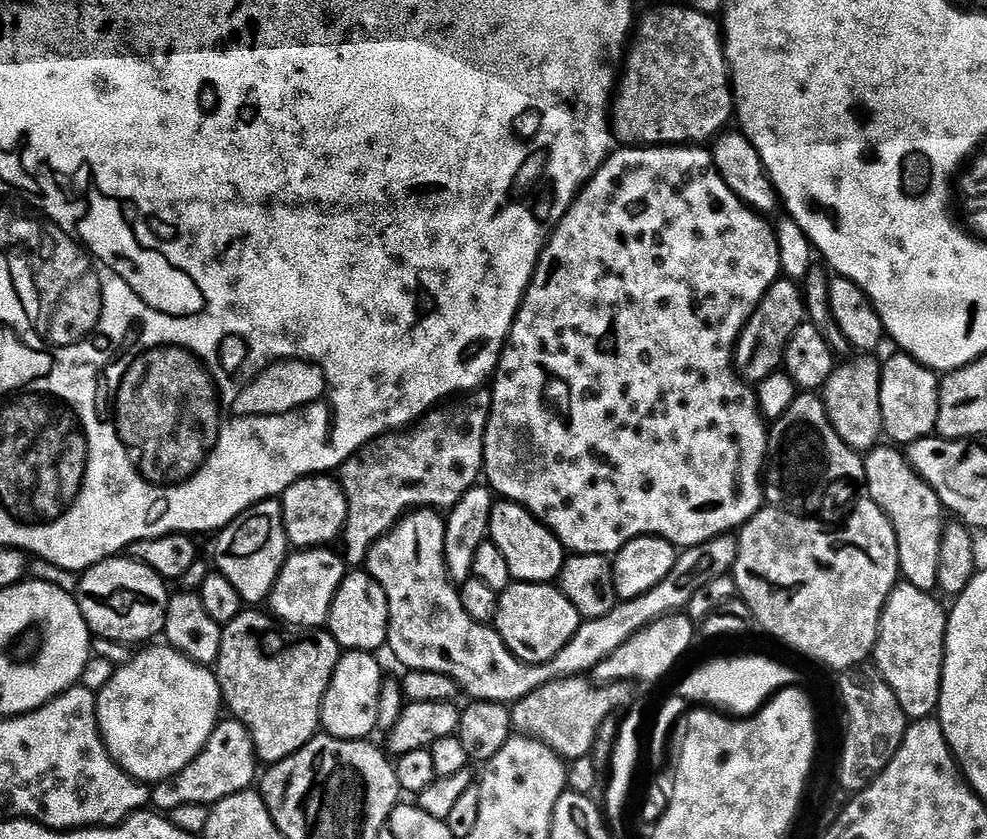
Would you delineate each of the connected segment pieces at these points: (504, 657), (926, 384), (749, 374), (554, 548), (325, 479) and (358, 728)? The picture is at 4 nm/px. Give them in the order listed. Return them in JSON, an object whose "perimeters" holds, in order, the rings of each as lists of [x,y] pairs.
{"perimeters":[[[[417,508],[409,511],[404,519],[388,531],[388,535],[376,541],[368,552],[366,571],[386,590],[388,599],[388,642],[396,660],[405,664],[405,669],[413,672],[433,672],[449,676],[461,693],[469,692],[473,701],[489,700],[492,703],[511,705],[528,696],[543,684],[563,678],[568,668],[576,664],[564,664],[564,660],[553,660],[543,664],[523,664],[502,642],[495,630],[478,630],[478,625],[460,601],[457,585],[452,583],[448,566],[444,562],[444,522],[445,517],[431,508]]],[[[895,354],[882,364],[880,374],[880,397],[882,398],[882,422],[884,436],[900,446],[912,444],[936,432],[940,380],[937,373],[912,356]]],[[[781,278],[773,282],[764,300],[744,327],[740,341],[734,349],[734,368],[745,381],[759,382],[781,371],[784,362],[784,351],[800,324],[805,323],[806,309],[804,294],[797,281]]],[[[505,499],[493,503],[488,535],[506,557],[506,566],[510,566],[513,581],[525,584],[546,584],[559,577],[566,559],[564,545],[542,521],[536,519],[521,504],[514,504]]],[[[328,474],[303,476],[284,491],[282,503],[288,543],[293,549],[332,546],[341,539],[348,518],[348,499],[339,479]]],[[[345,651],[338,666],[330,678],[326,698],[322,702],[320,723],[323,731],[329,736],[343,740],[362,740],[371,737],[377,731],[378,702],[386,673],[380,669],[377,657],[370,652]]]]}

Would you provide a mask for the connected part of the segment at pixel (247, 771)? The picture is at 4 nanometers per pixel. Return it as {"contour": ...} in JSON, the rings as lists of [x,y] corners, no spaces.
{"contour":[[[235,718],[221,719],[210,734],[206,746],[198,754],[198,758],[194,758],[190,766],[182,769],[179,776],[162,780],[151,789],[151,803],[164,814],[171,813],[172,809],[187,804],[211,806],[222,798],[230,798],[230,794],[251,789],[258,780],[256,764],[258,765],[256,747],[244,723]]]}

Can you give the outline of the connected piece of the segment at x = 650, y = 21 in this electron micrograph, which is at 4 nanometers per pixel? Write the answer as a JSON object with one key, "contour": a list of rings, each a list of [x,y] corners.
{"contour":[[[687,6],[664,8],[642,20],[626,60],[628,73],[625,76],[623,73],[619,81],[610,112],[615,135],[619,139],[621,136],[628,146],[688,146],[693,142],[708,142],[708,134],[714,134],[714,130],[726,122],[726,116],[734,116],[730,110],[734,90],[726,90],[726,78],[730,75],[728,62],[722,62],[724,48],[718,48],[716,40],[722,31],[721,25],[713,17],[702,18],[702,12]]]}

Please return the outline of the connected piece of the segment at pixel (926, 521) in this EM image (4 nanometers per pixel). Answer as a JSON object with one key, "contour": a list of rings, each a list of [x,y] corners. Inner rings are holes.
{"contour":[[[877,446],[864,456],[863,483],[868,484],[867,495],[884,511],[894,530],[898,542],[898,562],[900,563],[901,577],[918,590],[935,593],[938,588],[938,550],[942,550],[942,538],[946,527],[946,519],[944,520],[946,509],[940,503],[935,490],[912,469],[907,455],[899,447],[884,447]]]}

